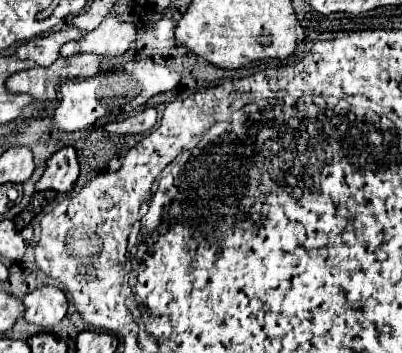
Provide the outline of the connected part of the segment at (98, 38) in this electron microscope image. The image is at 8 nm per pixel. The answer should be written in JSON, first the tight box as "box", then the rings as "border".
{"box":[62,17,136,57],"border":[[[106,17],[94,31],[86,33],[78,41],[68,41],[62,47],[62,57],[78,55],[78,53],[96,53],[102,57],[124,55],[130,45],[136,41],[136,23],[122,21],[118,17]]]}

